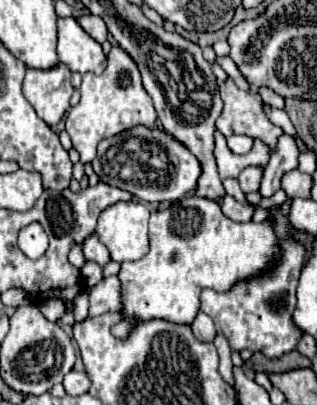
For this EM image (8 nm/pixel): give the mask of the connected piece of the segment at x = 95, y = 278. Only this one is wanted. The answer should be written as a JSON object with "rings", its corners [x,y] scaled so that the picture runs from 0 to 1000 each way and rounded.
{"rings":[[[271,644],[252,669],[259,669],[259,679],[271,684],[271,704],[278,704],[278,709],[297,709],[297,704],[322,689],[322,664],[315,664],[315,654],[297,649],[297,644]]]}

